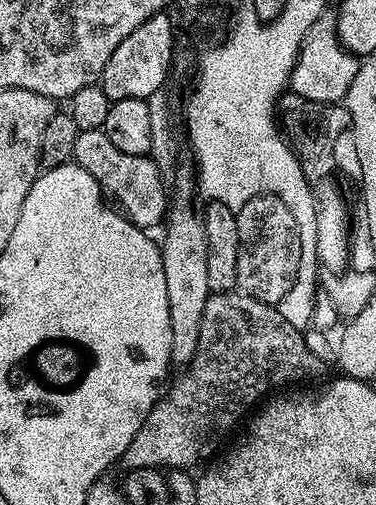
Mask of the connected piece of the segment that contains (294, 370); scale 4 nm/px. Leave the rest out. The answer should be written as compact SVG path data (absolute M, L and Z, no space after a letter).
M239 290L213 293L206 301L206 313L202 313L202 333L198 337L195 357L179 372L180 376L176 380L171 380L172 388L170 383L162 397L157 399L142 429L138 429L134 441L130 441L123 462L128 463L129 468L192 469L195 463L203 459L211 460L224 434L273 389L303 384L300 383L303 379L316 379L323 371L326 371L325 363L310 353L301 328L290 325L290 321L286 321L286 317L282 317L275 306L258 301Z

